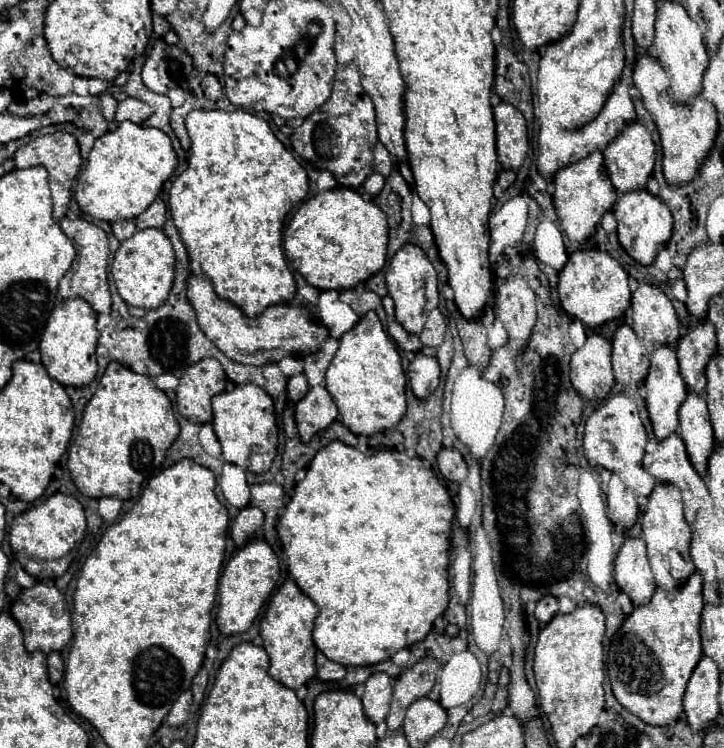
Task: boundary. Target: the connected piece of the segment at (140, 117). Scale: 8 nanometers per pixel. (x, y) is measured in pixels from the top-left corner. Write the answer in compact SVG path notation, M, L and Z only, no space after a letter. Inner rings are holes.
M125 98L119 102L119 108L115 112L115 124L125 122L125 120L143 124L149 116L151 116L151 108L145 102L141 102L137 98Z

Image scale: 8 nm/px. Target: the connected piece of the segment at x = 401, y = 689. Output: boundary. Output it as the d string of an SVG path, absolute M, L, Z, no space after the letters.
M421 660L407 668L403 674L393 679L392 700L390 710L385 720L390 731L403 726L405 710L421 696L427 696L435 686L435 670L437 662Z

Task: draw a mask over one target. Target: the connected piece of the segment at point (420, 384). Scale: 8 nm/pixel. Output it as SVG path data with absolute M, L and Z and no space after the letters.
M417 354L417 358L409 364L409 382L411 390L417 398L427 400L431 392L439 386L439 362L433 356Z

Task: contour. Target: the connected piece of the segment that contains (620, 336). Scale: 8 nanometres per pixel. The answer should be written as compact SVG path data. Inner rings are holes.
M621 324L613 336L613 374L619 382L639 382L649 366L651 350L627 324Z

